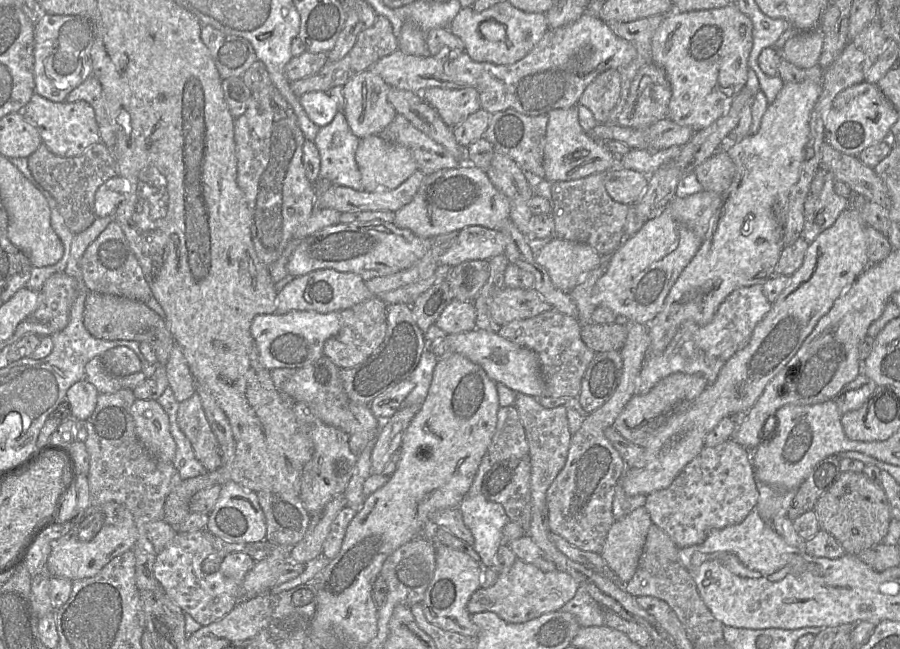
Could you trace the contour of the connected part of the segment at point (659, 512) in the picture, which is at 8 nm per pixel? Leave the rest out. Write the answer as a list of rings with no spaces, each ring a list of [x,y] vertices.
[[[729,439],[714,447],[704,446],[669,487],[646,495],[644,507],[652,523],[681,549],[701,544],[711,530],[741,523],[756,509],[758,498],[751,453]]]

